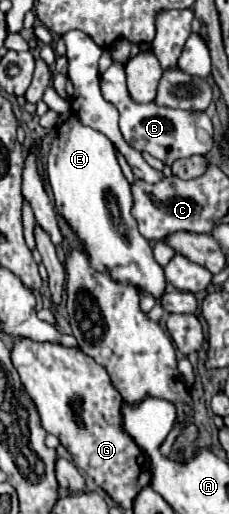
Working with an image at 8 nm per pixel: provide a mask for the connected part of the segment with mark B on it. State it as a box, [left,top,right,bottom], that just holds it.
[100,63,212,165]

